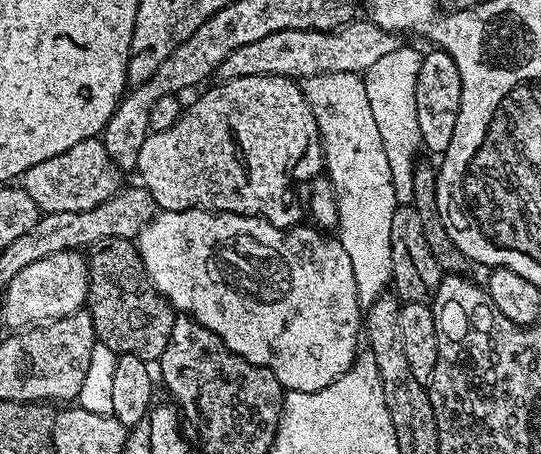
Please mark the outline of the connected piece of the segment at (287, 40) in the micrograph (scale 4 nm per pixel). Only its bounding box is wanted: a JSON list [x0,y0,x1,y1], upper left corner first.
[214,20,401,82]

